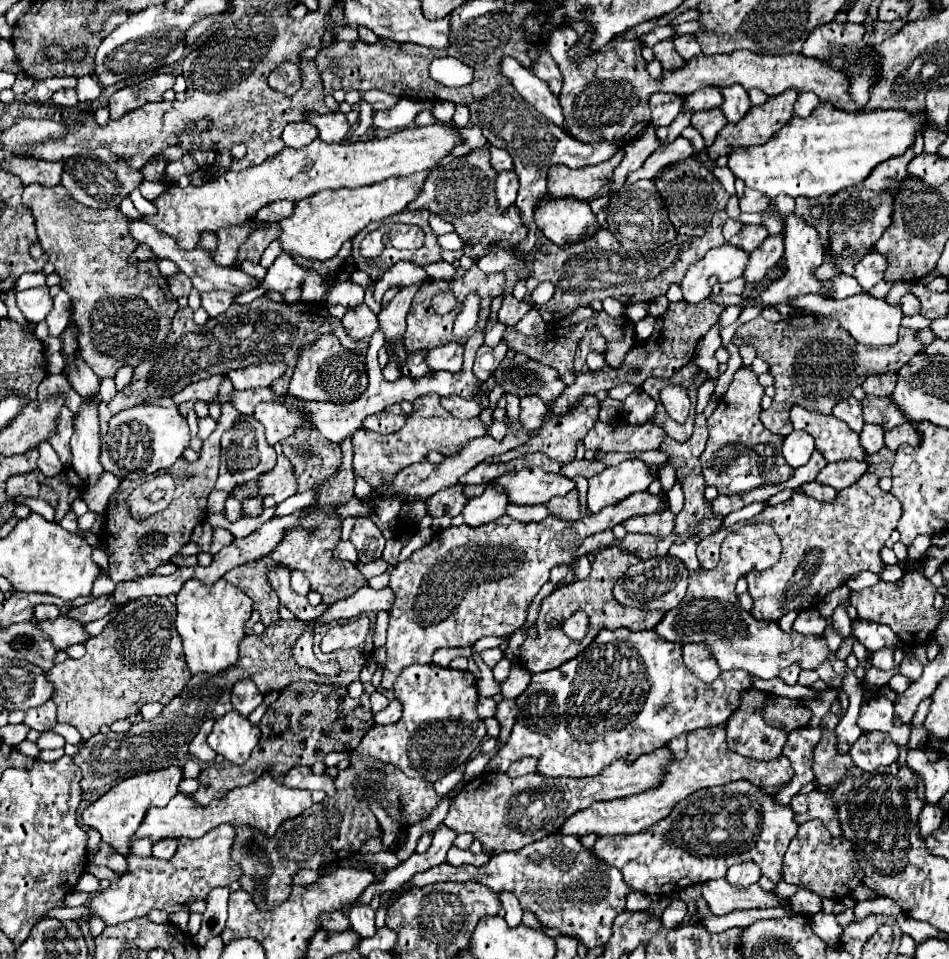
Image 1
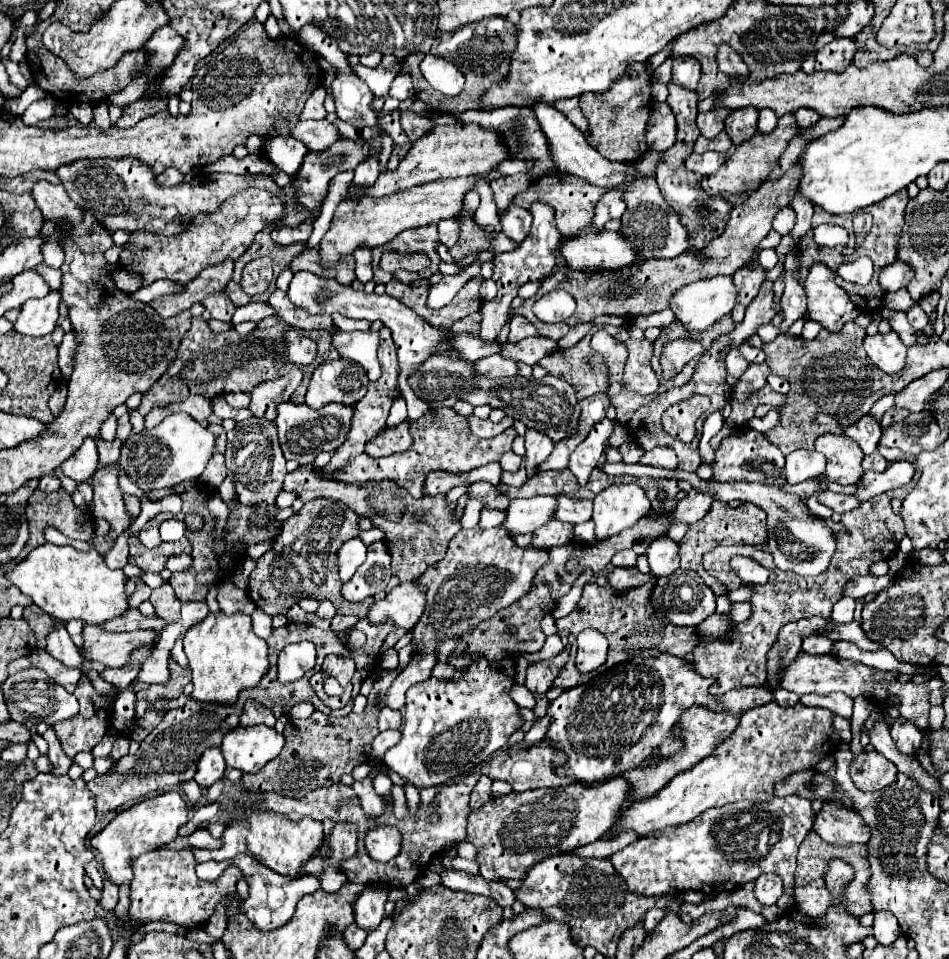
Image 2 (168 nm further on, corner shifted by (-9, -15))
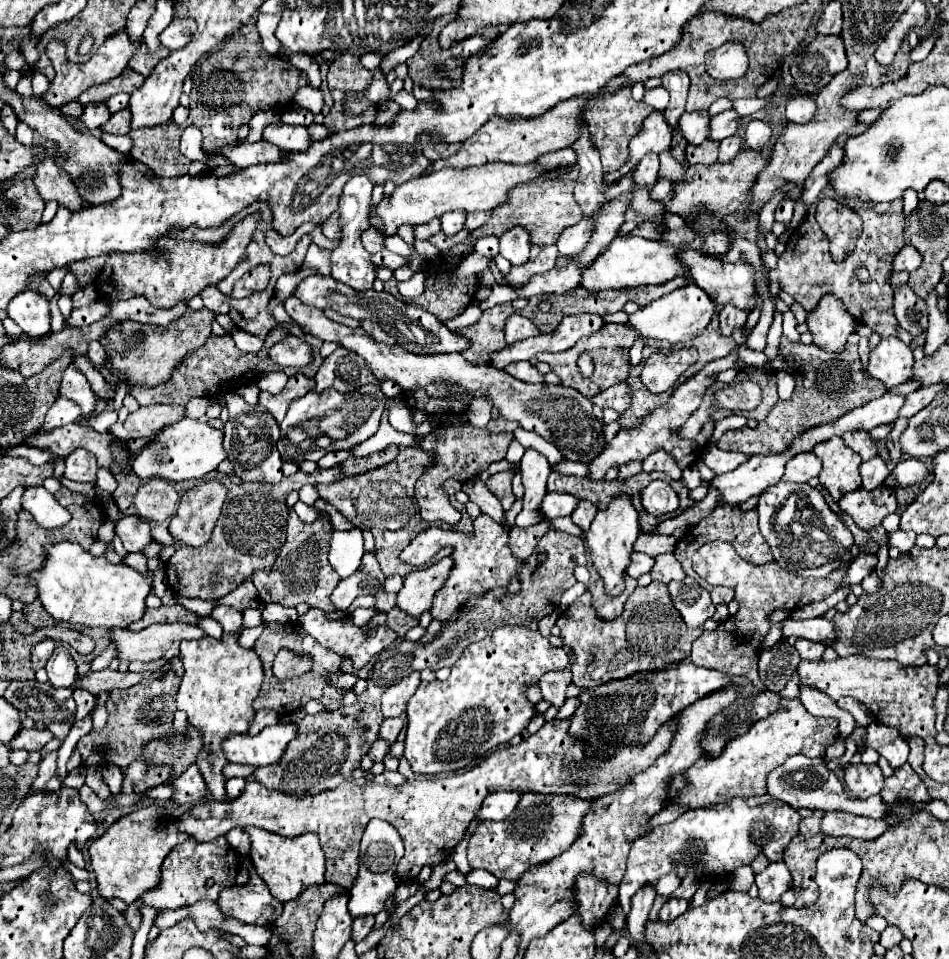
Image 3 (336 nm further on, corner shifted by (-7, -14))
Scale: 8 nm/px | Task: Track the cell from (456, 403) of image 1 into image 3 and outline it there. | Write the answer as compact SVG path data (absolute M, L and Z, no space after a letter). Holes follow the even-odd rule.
M498 416L498 418L492 418L488 422L488 430L492 432L512 432L516 430L520 424L518 422L512 422L512 420L506 420L504 416Z

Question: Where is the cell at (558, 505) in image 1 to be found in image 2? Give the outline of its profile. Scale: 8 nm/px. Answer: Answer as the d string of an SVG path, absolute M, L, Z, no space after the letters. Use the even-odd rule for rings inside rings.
M552 519L550 523L542 525L538 531L534 531L534 547L558 547L558 545L566 545L574 539L574 525L572 523L564 523L558 519Z

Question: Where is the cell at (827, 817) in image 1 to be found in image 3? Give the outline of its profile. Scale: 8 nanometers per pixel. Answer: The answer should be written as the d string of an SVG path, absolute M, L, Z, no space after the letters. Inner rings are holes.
M826 812L822 830L828 836L850 836L858 840L874 840L882 836L888 830L888 822L872 820L872 818L860 818L856 814L844 814L844 812Z

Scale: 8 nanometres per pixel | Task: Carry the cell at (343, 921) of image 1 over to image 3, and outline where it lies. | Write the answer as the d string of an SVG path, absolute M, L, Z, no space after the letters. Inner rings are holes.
M360 916L360 918L354 918L354 924L352 924L352 938L354 942L360 942L366 938L366 934L372 930L374 926L374 916Z

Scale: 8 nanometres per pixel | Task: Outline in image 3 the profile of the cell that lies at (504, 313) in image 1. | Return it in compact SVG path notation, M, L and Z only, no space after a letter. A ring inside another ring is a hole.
M514 314L506 322L506 344L514 344L514 342L520 342L520 340L538 336L538 334L540 334L540 330L528 318L524 318L520 314Z

